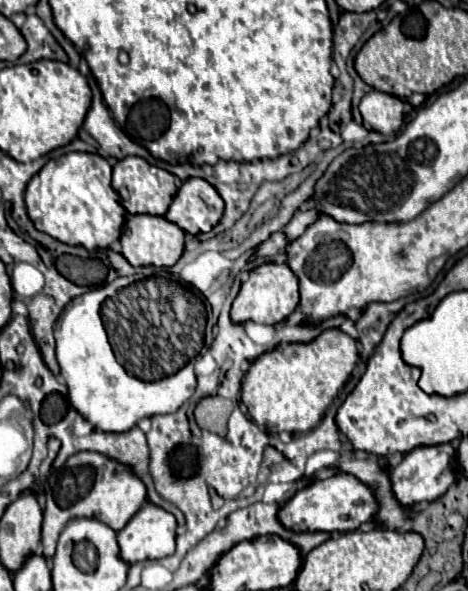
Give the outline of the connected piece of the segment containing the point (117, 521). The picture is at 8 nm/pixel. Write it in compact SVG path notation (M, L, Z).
M79 451L75 455L71 455L63 467L55 469L47 483L43 485L43 491L45 495L45 519L43 519L43 555L49 559L53 557L55 553L55 547L57 547L57 539L63 531L63 527L67 525L69 519L73 517L93 517L93 519L99 519L107 525L111 525L115 531L123 529L125 523L139 511L139 507L147 501L147 487L145 483L133 473L133 469L129 465L123 465L119 463L117 459L111 459L107 455L101 455L101 453L95 453L95 451Z

